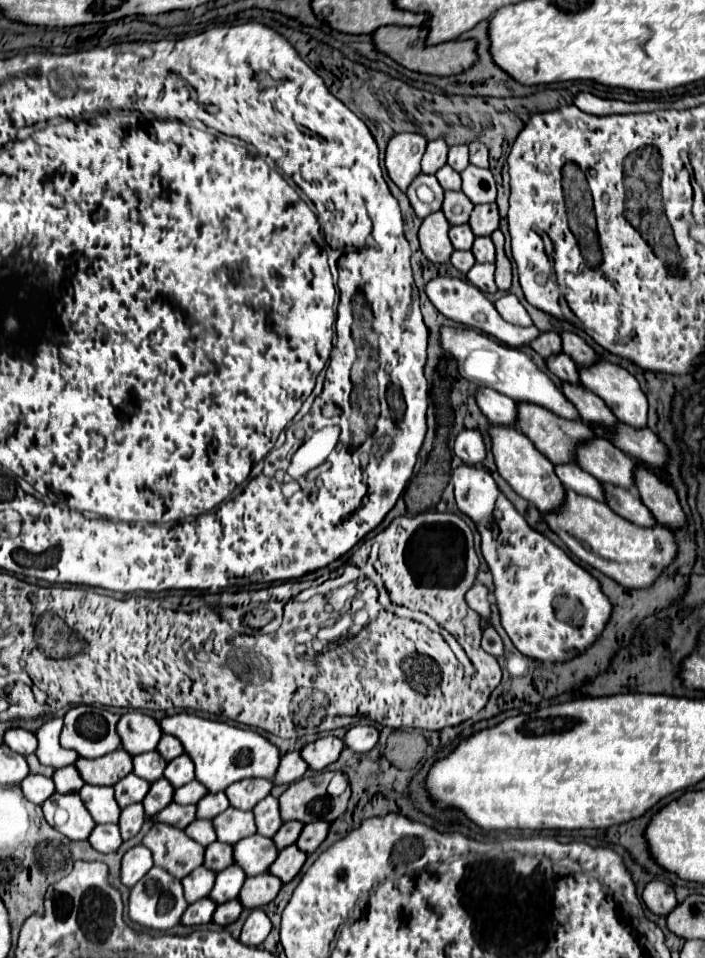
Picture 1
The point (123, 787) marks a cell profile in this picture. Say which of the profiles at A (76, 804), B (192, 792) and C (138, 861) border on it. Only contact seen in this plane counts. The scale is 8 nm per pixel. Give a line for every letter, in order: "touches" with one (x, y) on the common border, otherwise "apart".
A: apart
B: apart
C: apart

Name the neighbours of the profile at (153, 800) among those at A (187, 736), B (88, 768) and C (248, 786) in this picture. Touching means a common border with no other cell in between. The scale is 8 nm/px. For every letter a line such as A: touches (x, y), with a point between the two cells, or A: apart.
A: apart
B: apart
C: apart

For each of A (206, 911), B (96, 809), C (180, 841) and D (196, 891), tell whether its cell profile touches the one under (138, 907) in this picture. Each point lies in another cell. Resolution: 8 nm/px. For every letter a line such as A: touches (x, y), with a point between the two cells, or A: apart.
A: touches (183, 913)
B: apart
C: touches (168, 872)
D: touches (183, 892)

